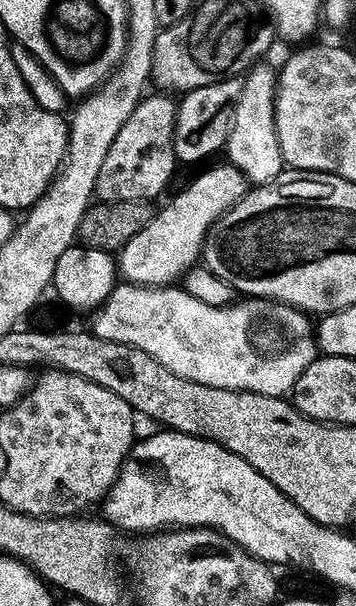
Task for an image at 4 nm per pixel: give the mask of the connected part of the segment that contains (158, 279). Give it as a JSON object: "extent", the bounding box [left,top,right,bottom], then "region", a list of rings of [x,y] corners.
{"extent":[117,163,245,287],"region":[[[223,163],[199,174],[171,201],[163,207],[161,205],[151,221],[118,251],[117,271],[120,278],[146,287],[170,286],[180,280],[200,260],[212,224],[244,194],[245,178],[230,163]]]}

